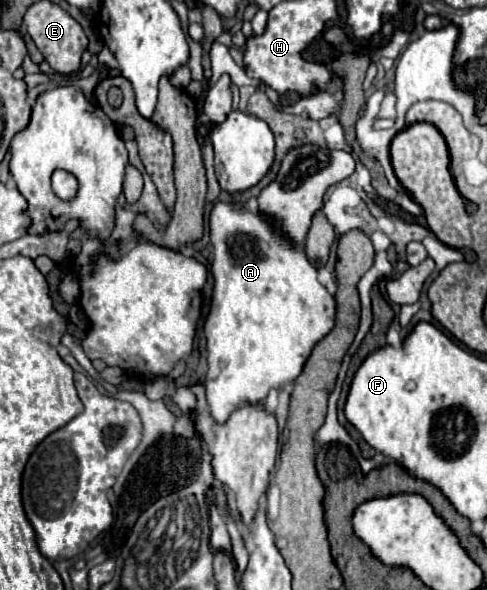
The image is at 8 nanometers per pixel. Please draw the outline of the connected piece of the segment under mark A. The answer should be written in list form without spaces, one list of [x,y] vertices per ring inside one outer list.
[[[216,201],[210,211],[210,245],[212,245],[212,303],[204,321],[208,373],[206,373],[206,399],[210,415],[224,423],[238,405],[264,401],[270,387],[282,387],[294,381],[312,347],[334,327],[336,299],[318,281],[316,267],[308,261],[306,249],[294,245],[278,227],[272,215],[262,211],[252,213],[244,203]]]

